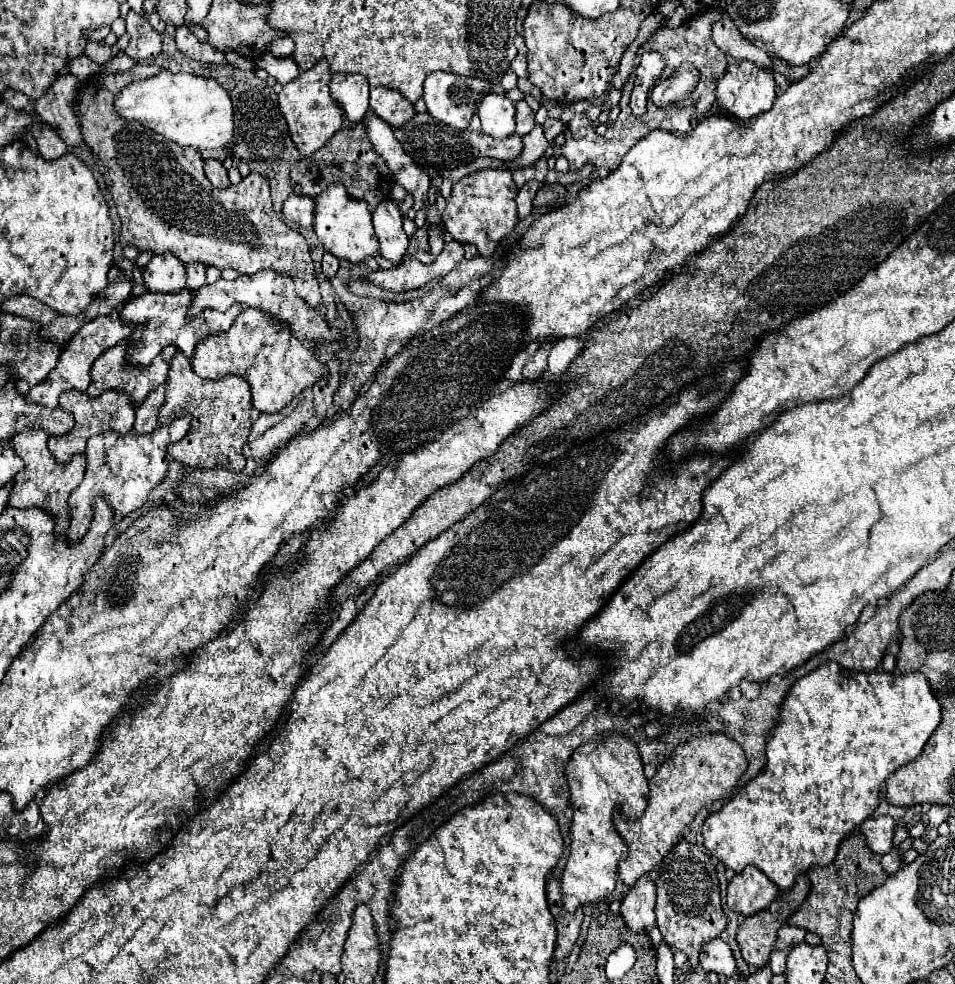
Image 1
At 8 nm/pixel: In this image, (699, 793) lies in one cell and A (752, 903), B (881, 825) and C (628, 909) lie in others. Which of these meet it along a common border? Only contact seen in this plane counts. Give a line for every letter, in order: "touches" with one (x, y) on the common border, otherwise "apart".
A: apart
B: apart
C: touches (638, 879)

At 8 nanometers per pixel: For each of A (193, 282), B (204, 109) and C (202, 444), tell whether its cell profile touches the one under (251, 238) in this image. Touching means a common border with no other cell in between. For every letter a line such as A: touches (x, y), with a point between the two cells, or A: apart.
A: touches (197, 262)
B: touches (143, 124)
C: apart

